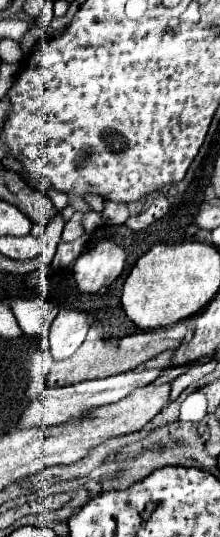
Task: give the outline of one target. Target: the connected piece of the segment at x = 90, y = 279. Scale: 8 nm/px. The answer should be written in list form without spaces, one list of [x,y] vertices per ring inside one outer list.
[[[98,241],[74,263],[74,277],[82,293],[96,293],[102,285],[114,283],[126,263],[126,251],[112,241]]]

